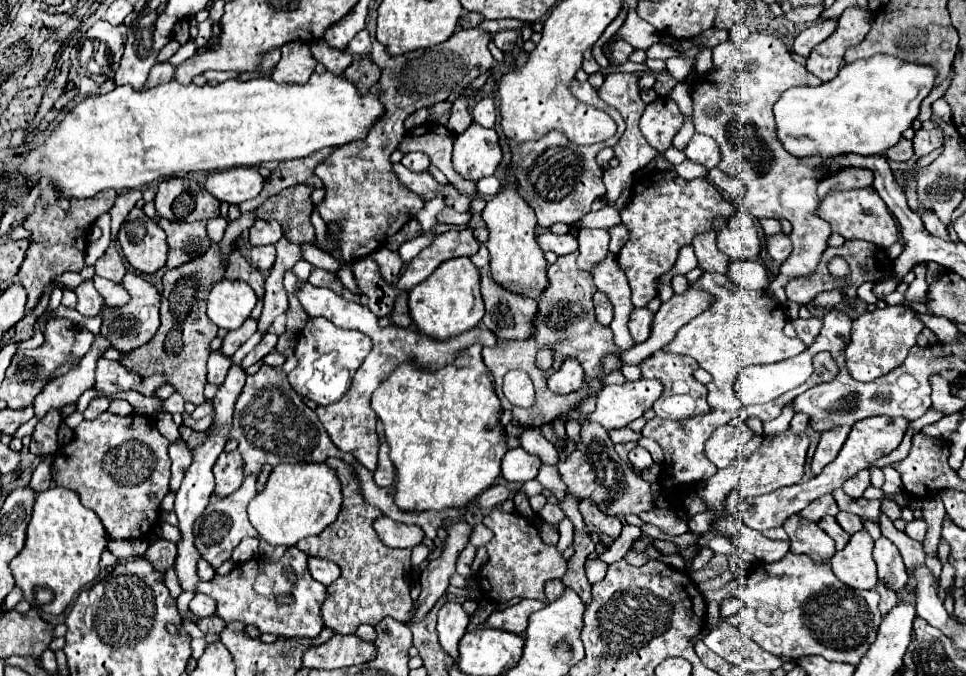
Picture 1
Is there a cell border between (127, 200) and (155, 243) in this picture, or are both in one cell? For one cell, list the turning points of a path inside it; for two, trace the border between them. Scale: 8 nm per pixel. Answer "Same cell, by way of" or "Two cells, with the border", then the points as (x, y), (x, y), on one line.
Two cells, with the border (117, 244), (116, 237), (121, 224), (125, 222), (129, 212), (136, 207)

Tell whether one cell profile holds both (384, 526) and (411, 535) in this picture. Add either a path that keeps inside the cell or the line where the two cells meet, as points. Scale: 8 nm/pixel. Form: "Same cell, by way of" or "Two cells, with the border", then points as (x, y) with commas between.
Same cell, by way of (398, 532)

